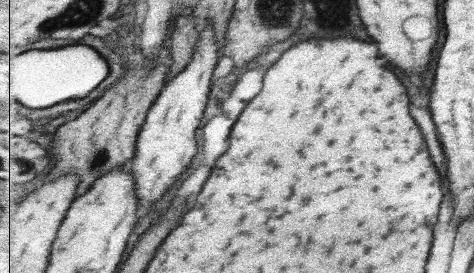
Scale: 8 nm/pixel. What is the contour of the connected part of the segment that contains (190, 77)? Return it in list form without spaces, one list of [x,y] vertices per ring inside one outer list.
[[[209,24],[200,33],[199,44],[195,48],[189,66],[173,80],[166,82],[163,92],[153,102],[147,114],[142,131],[139,132],[138,150],[130,163],[135,172],[135,182],[143,206],[153,206],[159,198],[163,198],[167,190],[181,178],[181,174],[187,172],[187,166],[199,154],[197,128],[201,126],[201,120],[205,116],[203,112],[207,110],[209,102],[209,86],[213,72],[217,68],[217,56],[219,56],[219,46],[215,46],[217,40],[215,30]]]

